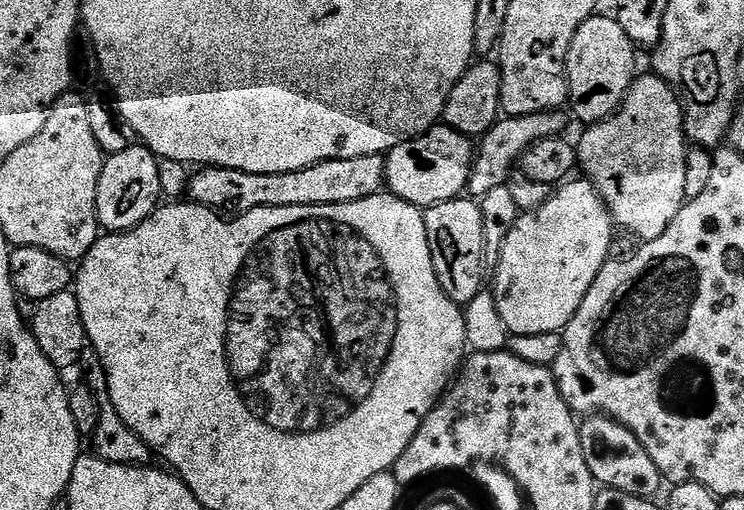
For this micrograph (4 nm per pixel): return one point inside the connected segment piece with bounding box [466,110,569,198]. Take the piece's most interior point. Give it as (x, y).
(499, 149)

